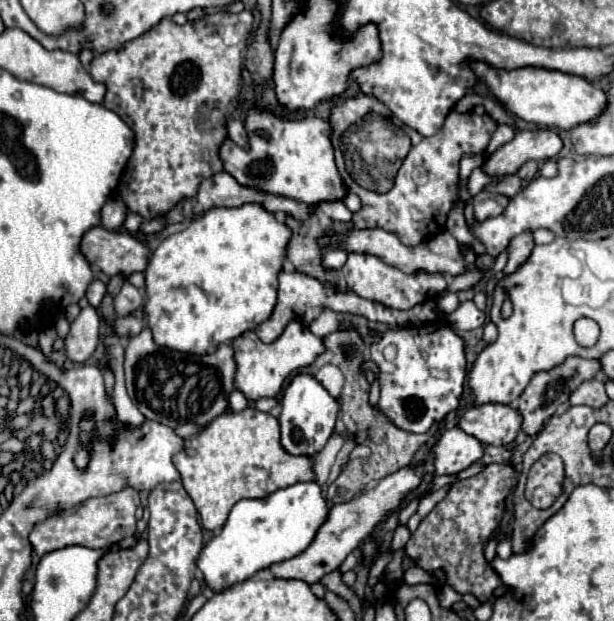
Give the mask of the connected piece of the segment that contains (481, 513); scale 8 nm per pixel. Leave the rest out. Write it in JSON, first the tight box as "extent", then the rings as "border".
{"extent":[406,464,514,604],"border":[[[490,464],[484,472],[454,482],[448,496],[434,506],[408,540],[406,556],[428,574],[442,570],[446,574],[446,584],[452,590],[458,594],[474,594],[480,604],[486,604],[500,586],[500,578],[484,558],[484,544],[502,520],[504,500],[512,486],[514,468],[510,464]]]}

